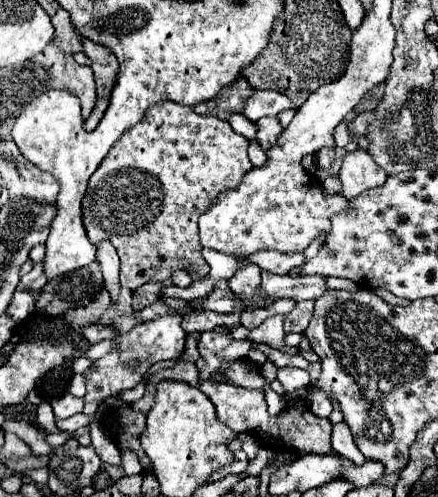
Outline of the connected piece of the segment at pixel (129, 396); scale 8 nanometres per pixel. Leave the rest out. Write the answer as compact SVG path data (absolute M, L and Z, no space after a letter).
M141 380L135 388L131 388L131 390L123 392L119 398L123 398L125 402L135 402L135 400L139 400L143 394L145 394L145 380Z

